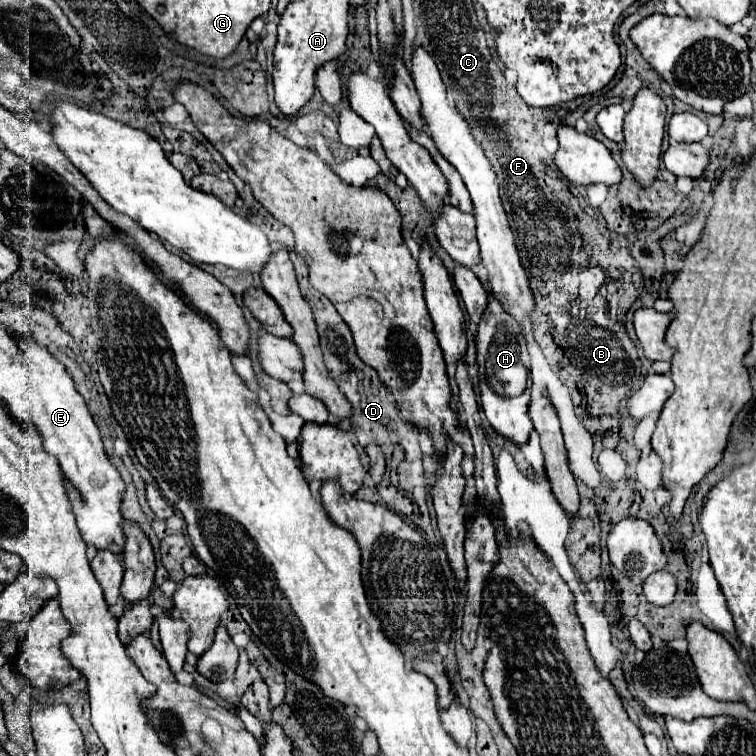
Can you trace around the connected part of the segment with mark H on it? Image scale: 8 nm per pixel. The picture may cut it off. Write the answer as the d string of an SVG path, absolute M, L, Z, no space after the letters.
M489 298L489 308L479 322L477 334L477 362L479 362L479 390L481 390L481 406L491 424L491 428L507 438L509 442L523 446L529 442L533 432L533 422L529 418L529 402L531 402L531 376L529 376L529 354L525 338L519 338L519 324L495 298Z

